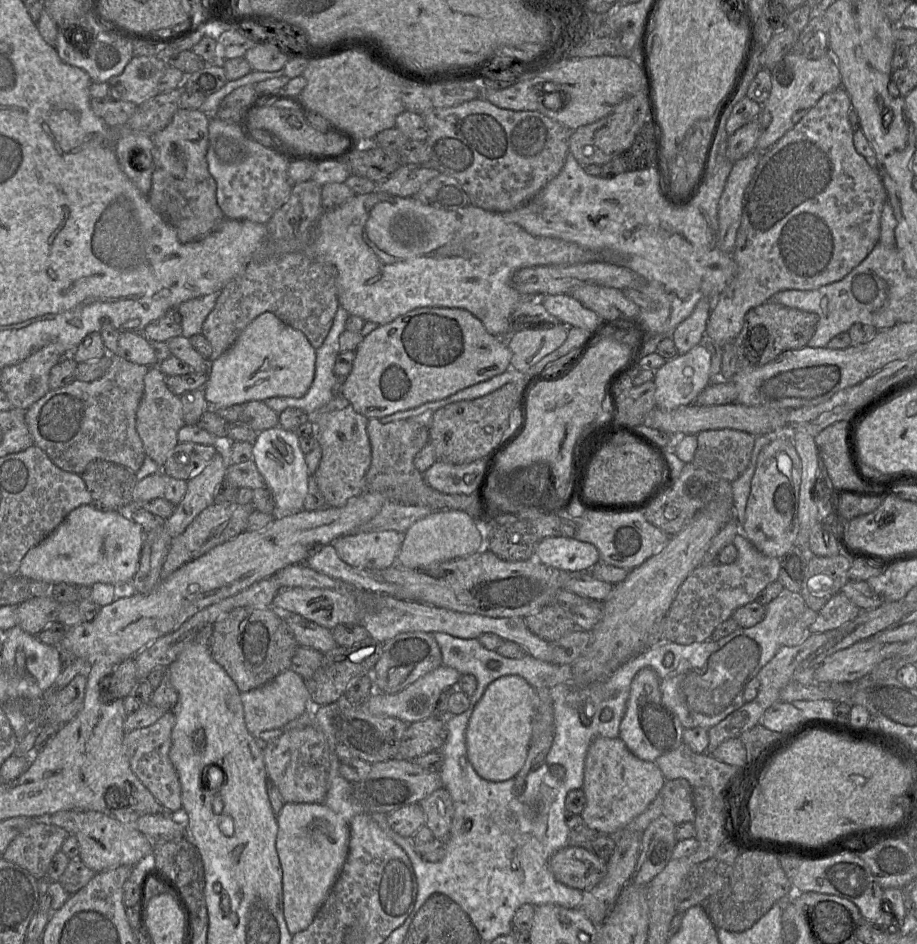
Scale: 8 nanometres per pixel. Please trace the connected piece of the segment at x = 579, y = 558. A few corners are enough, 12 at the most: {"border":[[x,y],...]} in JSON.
{"border":[[559,535],[541,539],[534,559],[564,571],[590,571],[593,544]]}

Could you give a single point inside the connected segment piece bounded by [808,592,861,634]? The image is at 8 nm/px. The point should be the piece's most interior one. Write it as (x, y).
(839, 610)

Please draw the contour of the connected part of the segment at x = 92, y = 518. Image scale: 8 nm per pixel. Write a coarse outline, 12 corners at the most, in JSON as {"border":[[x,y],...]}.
{"border":[[72,510],[18,574],[122,590],[145,534],[118,510]]}

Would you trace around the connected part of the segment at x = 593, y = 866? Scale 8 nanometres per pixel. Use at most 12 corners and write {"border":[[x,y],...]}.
{"border":[[583,846],[556,851],[548,865],[559,882],[592,889],[607,861]]}

